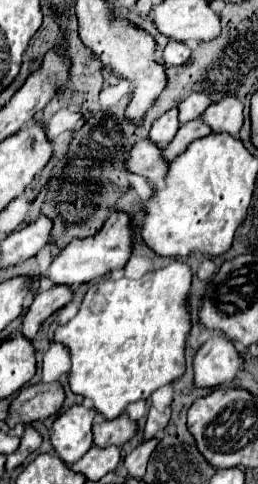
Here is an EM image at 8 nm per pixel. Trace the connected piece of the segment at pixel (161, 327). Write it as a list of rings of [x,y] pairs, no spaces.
[[[174,260],[164,268],[144,274],[140,280],[110,280],[102,278],[86,292],[78,314],[66,324],[58,326],[52,342],[62,344],[70,352],[70,390],[78,396],[92,400],[94,410],[112,420],[124,412],[124,408],[136,400],[146,400],[156,388],[166,386],[184,374],[184,338],[190,332],[190,314],[186,306],[186,294],[192,284],[190,268]]]

